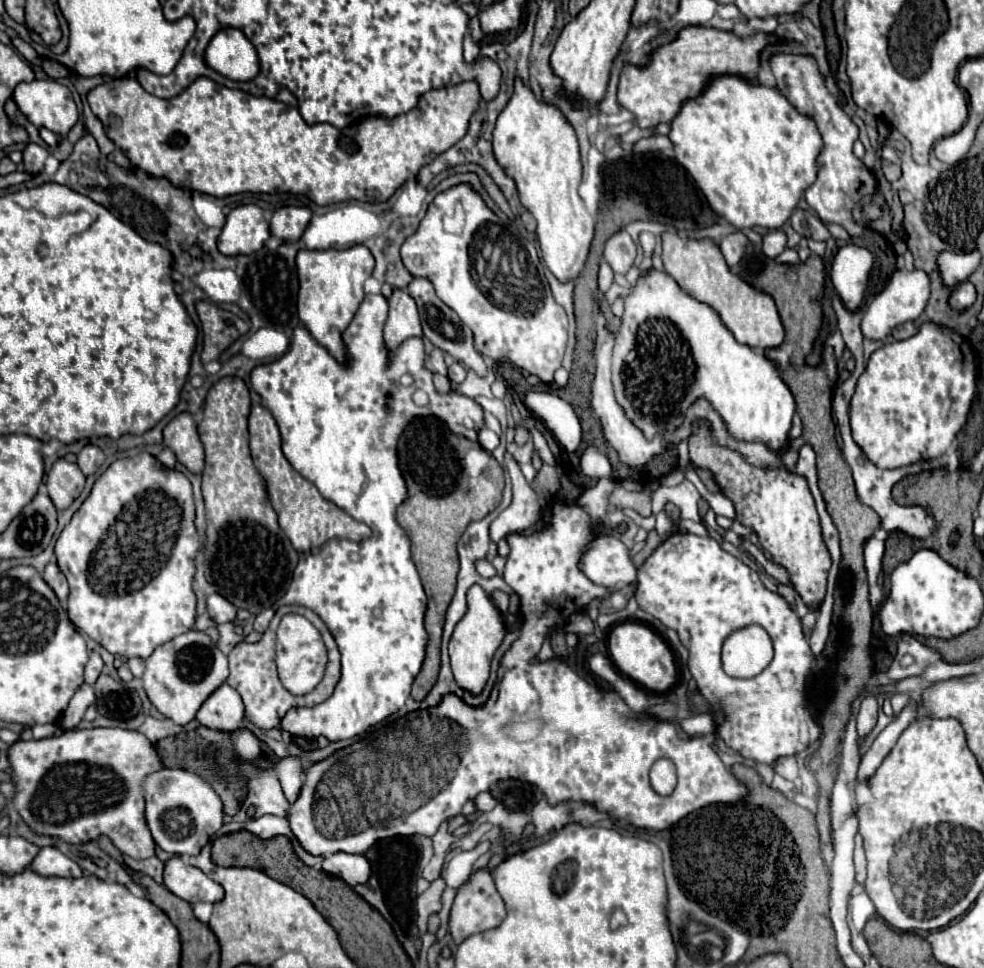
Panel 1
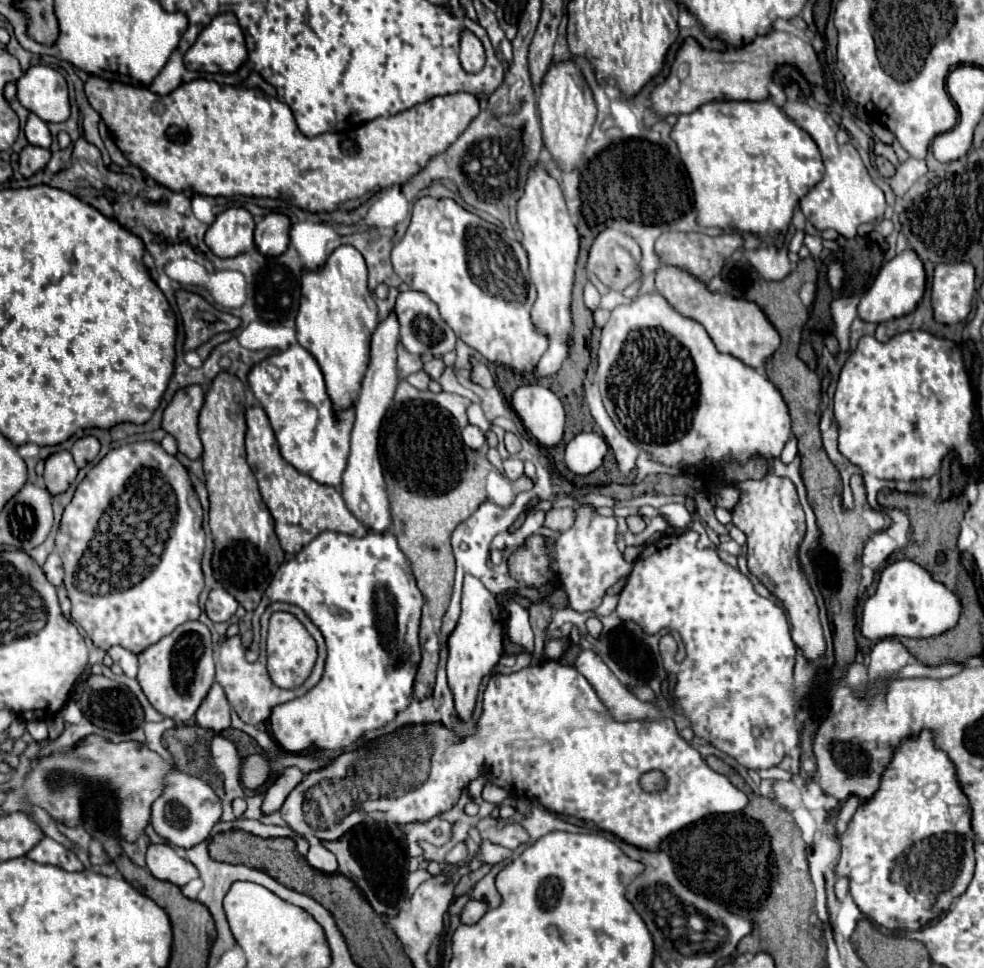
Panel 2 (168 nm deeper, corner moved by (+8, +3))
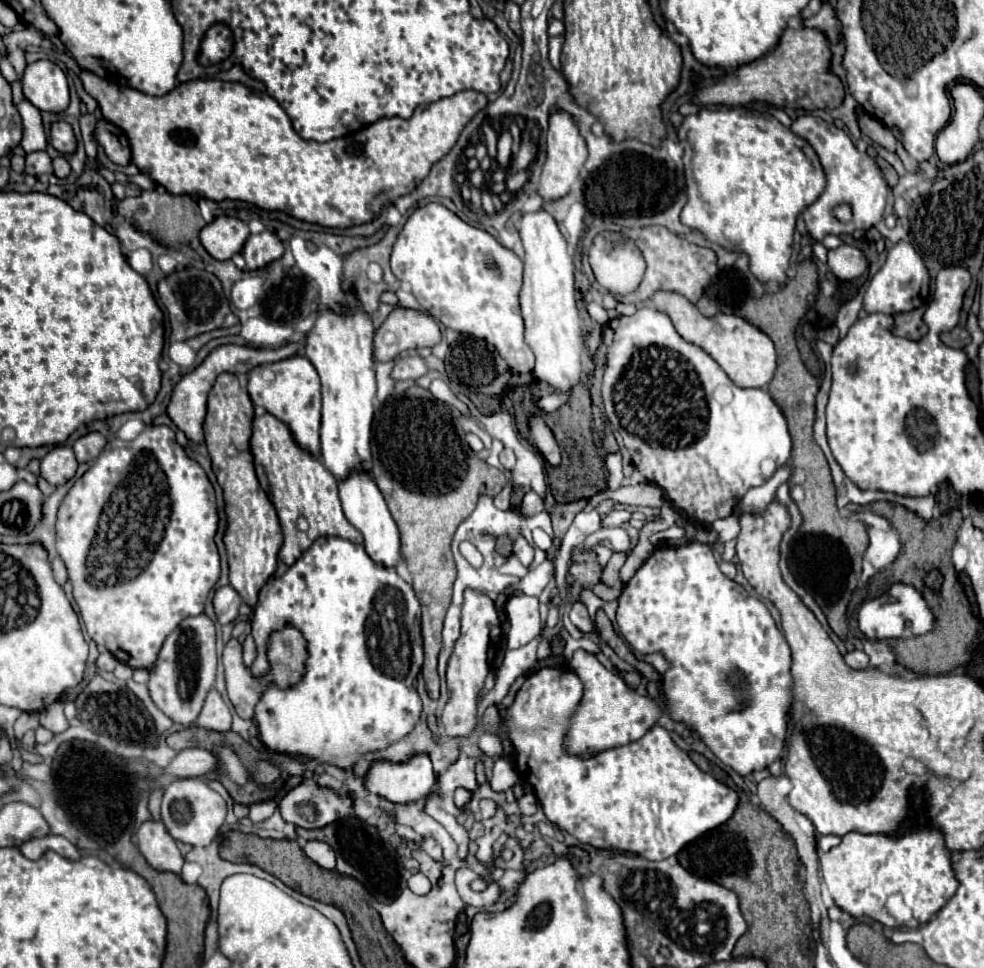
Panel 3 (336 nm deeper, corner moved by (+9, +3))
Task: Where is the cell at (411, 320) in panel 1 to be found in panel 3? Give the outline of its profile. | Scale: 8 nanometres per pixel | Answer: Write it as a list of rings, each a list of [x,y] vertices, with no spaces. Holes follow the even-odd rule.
[[[353,470],[347,478],[339,480],[339,498],[343,504],[345,518],[363,534],[367,554],[385,566],[397,566],[401,562],[401,544],[399,544],[399,530],[397,524],[387,508],[387,502],[371,476],[371,470]]]

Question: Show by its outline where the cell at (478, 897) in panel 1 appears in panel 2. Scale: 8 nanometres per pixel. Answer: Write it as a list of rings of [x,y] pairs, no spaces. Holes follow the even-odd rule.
[[[468,900],[468,904],[464,906],[464,910],[462,910],[462,922],[464,924],[474,924],[474,922],[478,922],[480,918],[482,918],[482,914],[486,912],[486,902],[478,902],[478,900]]]

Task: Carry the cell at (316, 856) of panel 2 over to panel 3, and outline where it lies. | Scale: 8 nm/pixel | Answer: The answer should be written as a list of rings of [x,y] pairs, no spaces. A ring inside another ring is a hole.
[[[313,840],[313,842],[307,842],[307,846],[303,850],[321,868],[325,868],[325,870],[333,870],[335,868],[335,852],[329,848],[329,844]]]

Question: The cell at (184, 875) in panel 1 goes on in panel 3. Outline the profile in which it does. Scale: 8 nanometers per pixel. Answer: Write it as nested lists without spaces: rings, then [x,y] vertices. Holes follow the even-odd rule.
[[[145,822],[137,832],[139,852],[145,856],[151,868],[159,872],[181,874],[185,858],[181,856],[175,840],[165,830],[163,822]]]

